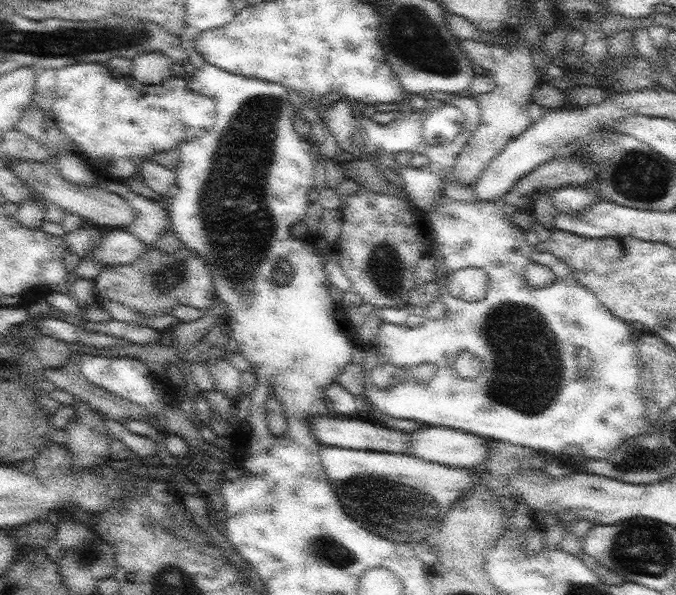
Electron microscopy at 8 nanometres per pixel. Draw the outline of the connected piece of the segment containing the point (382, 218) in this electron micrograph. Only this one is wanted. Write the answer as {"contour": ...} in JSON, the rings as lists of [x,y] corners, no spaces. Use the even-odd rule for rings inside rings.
{"contour":[[[360,188],[344,201],[341,222],[340,237],[332,249],[352,281],[351,290],[376,309],[409,306],[408,296],[417,287],[415,268],[435,248],[428,214],[411,200]]]}

